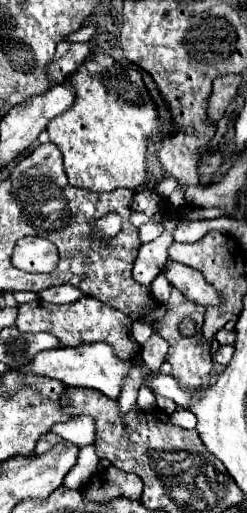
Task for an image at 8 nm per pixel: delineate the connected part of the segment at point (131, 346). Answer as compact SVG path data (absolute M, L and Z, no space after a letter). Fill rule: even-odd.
M85 296L73 304L51 304L45 300L37 300L31 304L19 306L17 328L21 332L51 332L57 336L65 346L81 346L91 342L107 342L115 348L115 354L121 360L129 360L137 356L137 342L131 334L131 318L115 308L109 308L97 302L91 296Z

